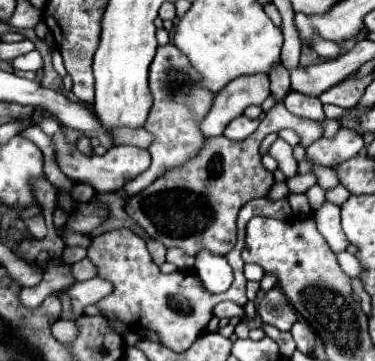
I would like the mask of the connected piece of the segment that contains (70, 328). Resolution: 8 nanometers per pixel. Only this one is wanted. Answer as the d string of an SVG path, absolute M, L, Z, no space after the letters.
M57 320L57 322L53 324L51 332L53 332L53 336L55 336L59 342L65 344L65 342L73 342L73 340L77 338L79 326L77 326L77 322L73 322L73 320Z

